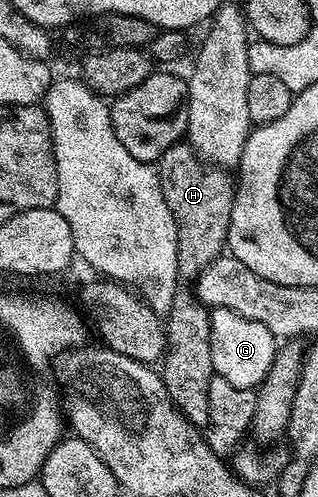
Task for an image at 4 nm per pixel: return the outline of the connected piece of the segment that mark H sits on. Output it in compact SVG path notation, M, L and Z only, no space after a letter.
M187 142L170 146L160 156L158 171L162 198L166 198L178 230L178 277L192 282L225 251L228 227L232 225L232 200L236 196L234 182L225 171L207 166Z

